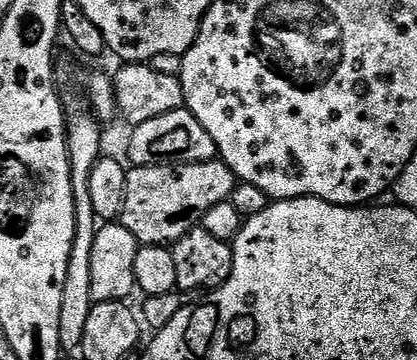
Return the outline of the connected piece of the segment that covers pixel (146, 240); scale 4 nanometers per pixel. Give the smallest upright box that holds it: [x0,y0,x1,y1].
[119,158,237,245]

